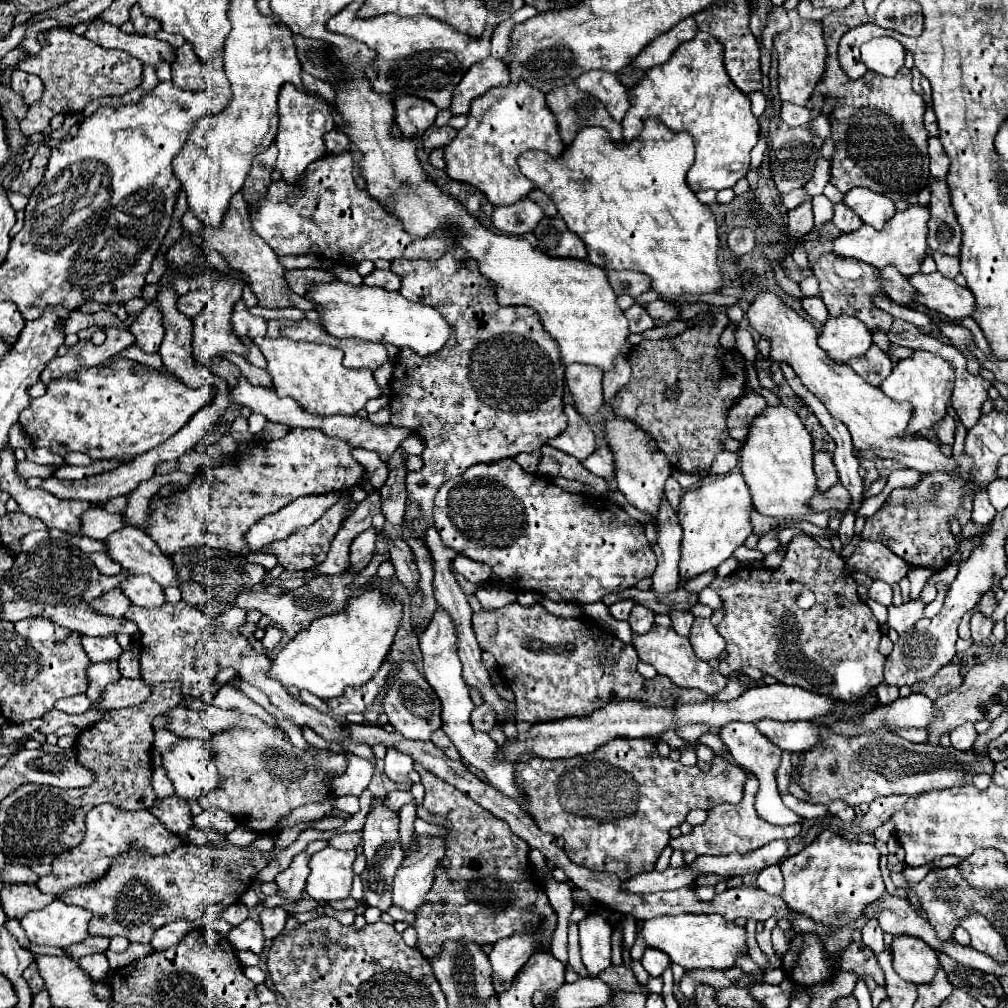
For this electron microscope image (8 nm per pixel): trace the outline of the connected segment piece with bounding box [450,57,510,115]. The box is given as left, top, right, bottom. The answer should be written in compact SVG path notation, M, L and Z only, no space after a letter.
M482 59L478 63L474 63L474 67L470 67L470 71L466 71L466 75L462 77L462 81L456 85L454 89L454 97L452 97L452 113L468 113L470 103L484 95L488 89L492 87L508 87L510 85L510 71L508 65L502 59Z

